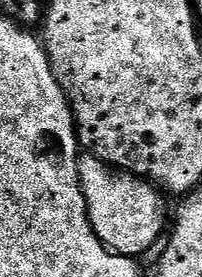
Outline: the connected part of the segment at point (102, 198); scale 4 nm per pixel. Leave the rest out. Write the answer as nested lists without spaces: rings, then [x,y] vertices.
[[[91,155],[79,158],[78,175],[90,223],[100,242],[113,253],[122,257],[139,258],[140,254],[146,251],[146,247],[150,247],[150,243],[154,243],[154,239],[158,239],[165,232],[164,201],[159,197],[161,194],[147,180],[117,171],[105,161],[99,161]]]

